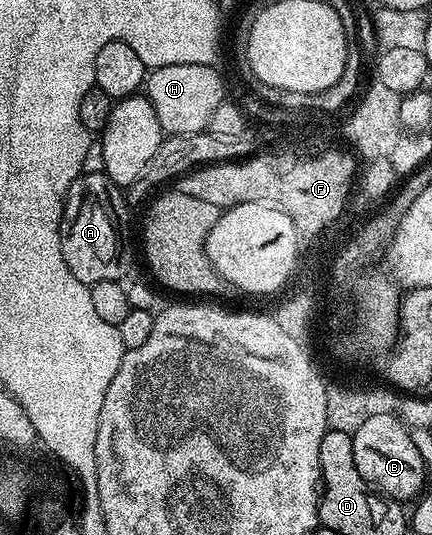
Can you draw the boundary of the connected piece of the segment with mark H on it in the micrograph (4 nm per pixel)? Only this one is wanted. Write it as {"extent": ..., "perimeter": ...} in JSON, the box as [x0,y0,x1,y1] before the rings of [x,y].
{"extent":[143,63,227,134],"perimeter":[[[175,63],[146,72],[143,95],[155,109],[162,134],[200,133],[208,130],[215,109],[227,97],[225,81],[215,70],[213,65]]]}

